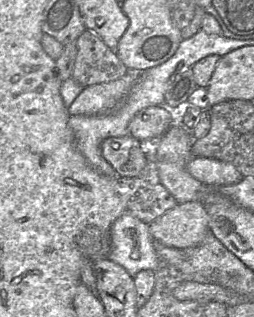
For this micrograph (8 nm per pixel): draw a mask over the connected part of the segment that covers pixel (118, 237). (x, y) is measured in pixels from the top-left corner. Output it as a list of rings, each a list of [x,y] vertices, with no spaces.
[[[125,212],[110,230],[110,252],[108,258],[134,277],[139,271],[156,271],[161,263],[150,234],[149,224]]]

